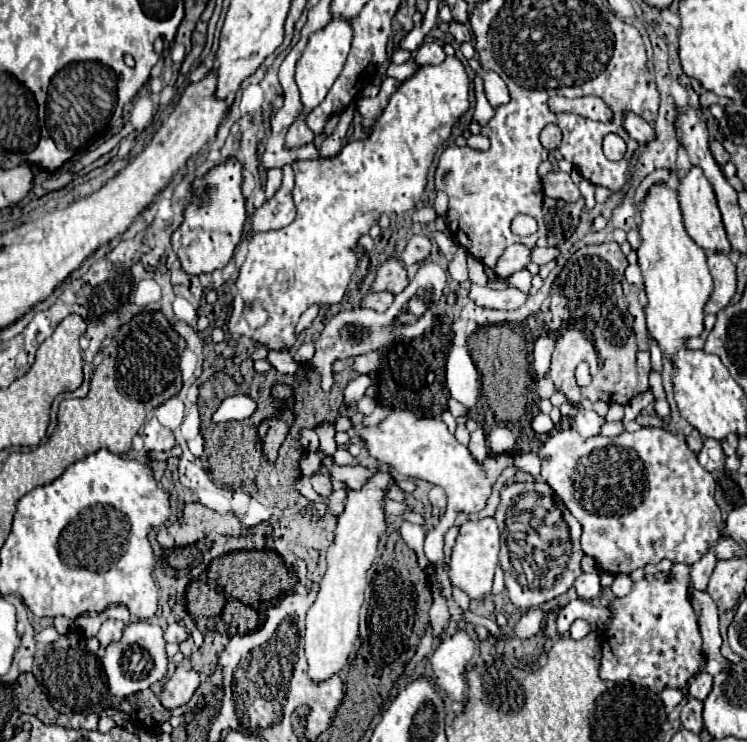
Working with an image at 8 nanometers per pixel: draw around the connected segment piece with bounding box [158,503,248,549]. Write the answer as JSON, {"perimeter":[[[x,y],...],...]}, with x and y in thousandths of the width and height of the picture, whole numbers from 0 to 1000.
{"perimeter":[[[257,678],[246,683],[241,699],[230,710],[212,716],[212,732],[217,740],[249,737],[262,732],[265,726],[273,726],[284,716],[297,721],[332,718],[332,713],[321,708],[316,697],[300,697],[286,691],[284,686],[276,686],[268,678]]]}

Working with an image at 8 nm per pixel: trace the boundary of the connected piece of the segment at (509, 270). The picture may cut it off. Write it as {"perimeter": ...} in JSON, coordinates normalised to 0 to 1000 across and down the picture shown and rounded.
{"perimeter":[[[685,330],[672,341],[669,352],[661,357],[659,365],[667,373],[683,373],[685,368],[701,363],[707,354],[710,354],[710,336],[701,330]]]}

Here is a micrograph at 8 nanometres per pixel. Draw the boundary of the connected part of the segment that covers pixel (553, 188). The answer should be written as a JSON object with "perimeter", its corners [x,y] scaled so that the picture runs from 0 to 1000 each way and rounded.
{"perimeter":[[[739,230],[726,241],[726,249],[728,249],[728,263],[731,265],[752,268],[752,271],[760,271],[760,274],[771,274],[771,268],[776,268],[774,249],[766,247],[760,233]]]}

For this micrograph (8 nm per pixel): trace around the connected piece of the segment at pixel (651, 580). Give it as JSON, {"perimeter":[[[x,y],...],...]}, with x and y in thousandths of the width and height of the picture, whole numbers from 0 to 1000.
{"perimeter":[[[902,759],[894,778],[881,780],[876,775],[865,775],[846,788],[838,805],[817,810],[817,845],[803,856],[806,915],[857,920],[876,934],[884,934],[889,926],[916,929],[921,923],[921,915],[942,891],[934,832],[926,821],[921,791],[924,764]]]}

